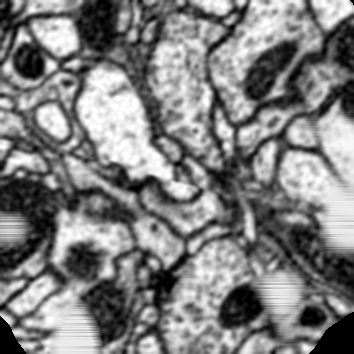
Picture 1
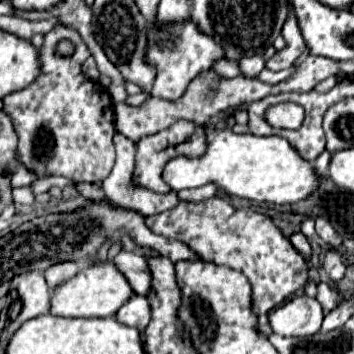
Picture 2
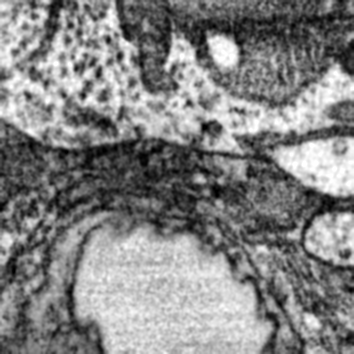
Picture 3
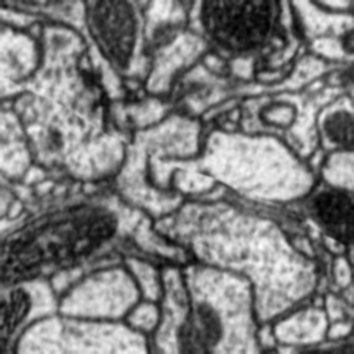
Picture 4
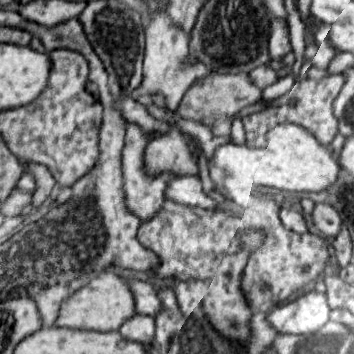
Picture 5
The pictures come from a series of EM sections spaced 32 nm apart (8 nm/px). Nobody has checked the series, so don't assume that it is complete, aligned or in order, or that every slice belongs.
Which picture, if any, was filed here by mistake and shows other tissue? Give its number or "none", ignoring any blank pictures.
3

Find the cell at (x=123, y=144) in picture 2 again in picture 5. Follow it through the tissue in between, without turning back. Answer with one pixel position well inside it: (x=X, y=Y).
(x=145, y=194)

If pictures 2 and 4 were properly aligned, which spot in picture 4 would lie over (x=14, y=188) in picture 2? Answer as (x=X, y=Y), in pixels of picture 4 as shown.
(x=23, y=187)

